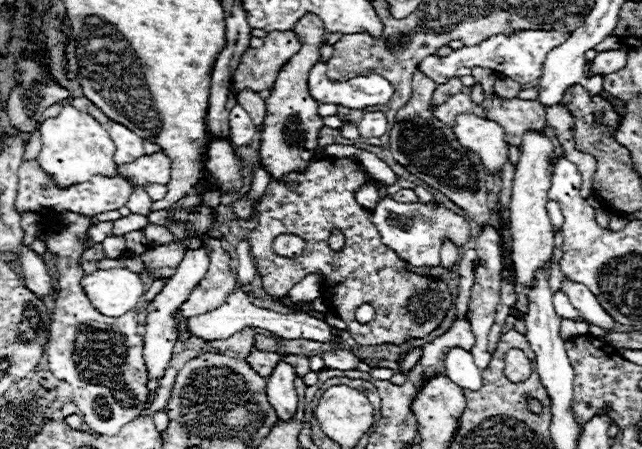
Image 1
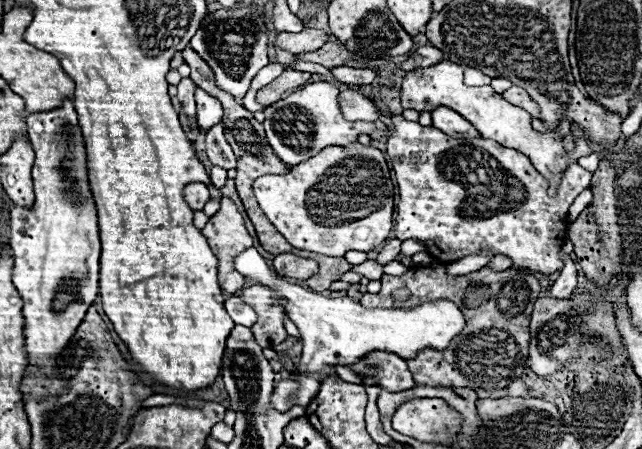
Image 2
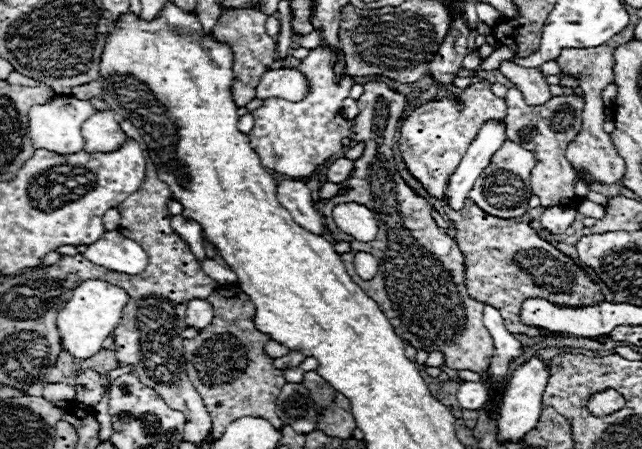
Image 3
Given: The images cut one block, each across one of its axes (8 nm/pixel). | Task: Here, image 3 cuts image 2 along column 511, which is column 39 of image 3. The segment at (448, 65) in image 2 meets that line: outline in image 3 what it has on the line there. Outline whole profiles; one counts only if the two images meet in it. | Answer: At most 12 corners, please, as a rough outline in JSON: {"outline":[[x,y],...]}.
{"outline":[[54,96],[28,110],[34,148],[74,154],[88,100]]}

